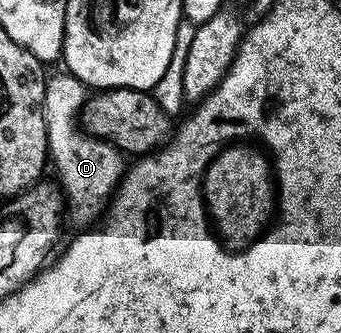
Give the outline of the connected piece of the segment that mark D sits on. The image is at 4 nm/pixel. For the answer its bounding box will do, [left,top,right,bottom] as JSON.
[44,74,123,225]

